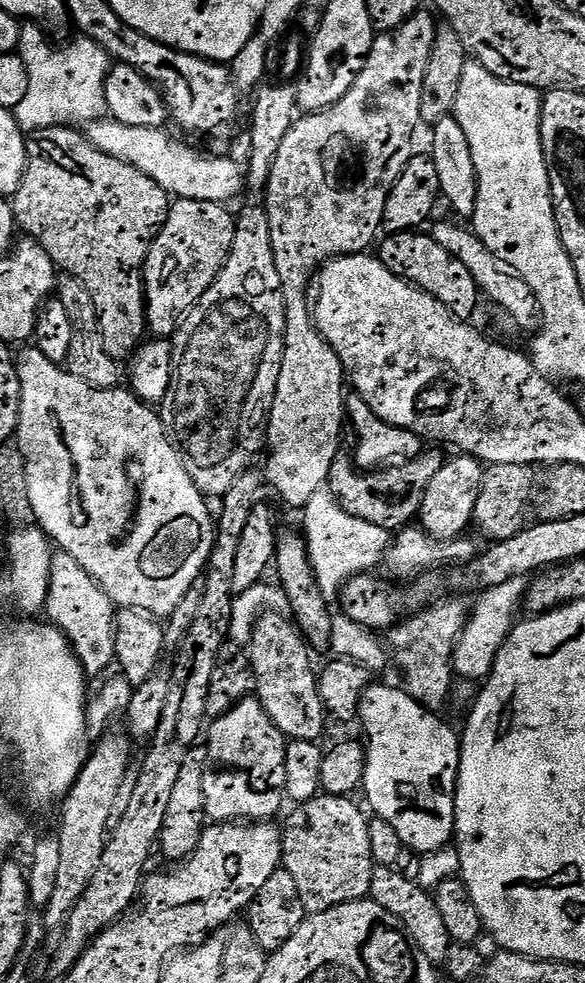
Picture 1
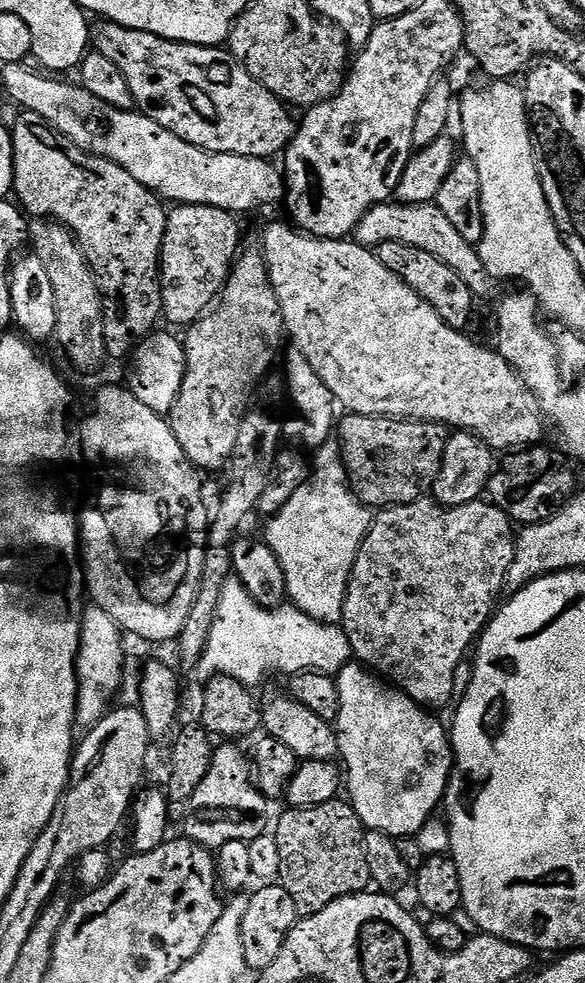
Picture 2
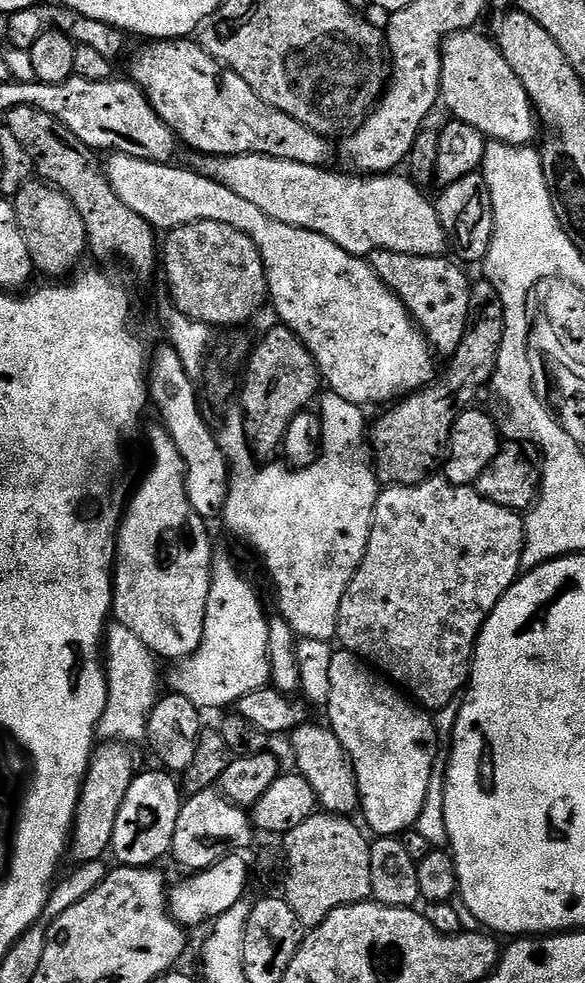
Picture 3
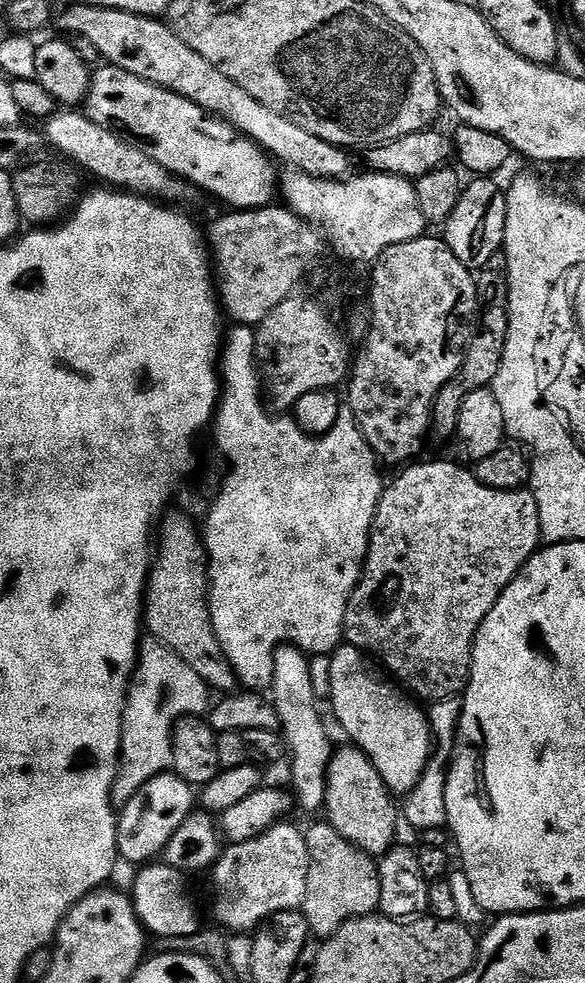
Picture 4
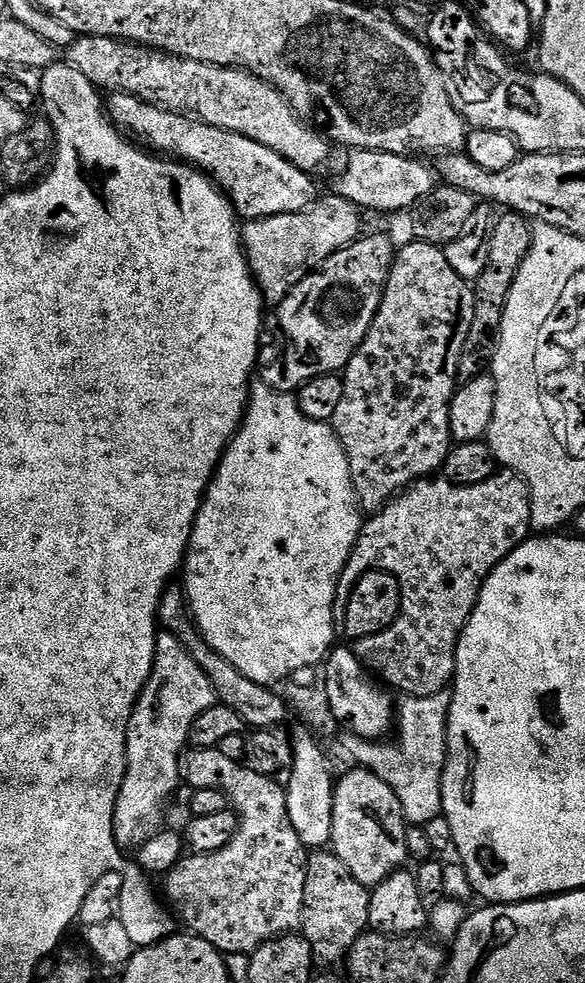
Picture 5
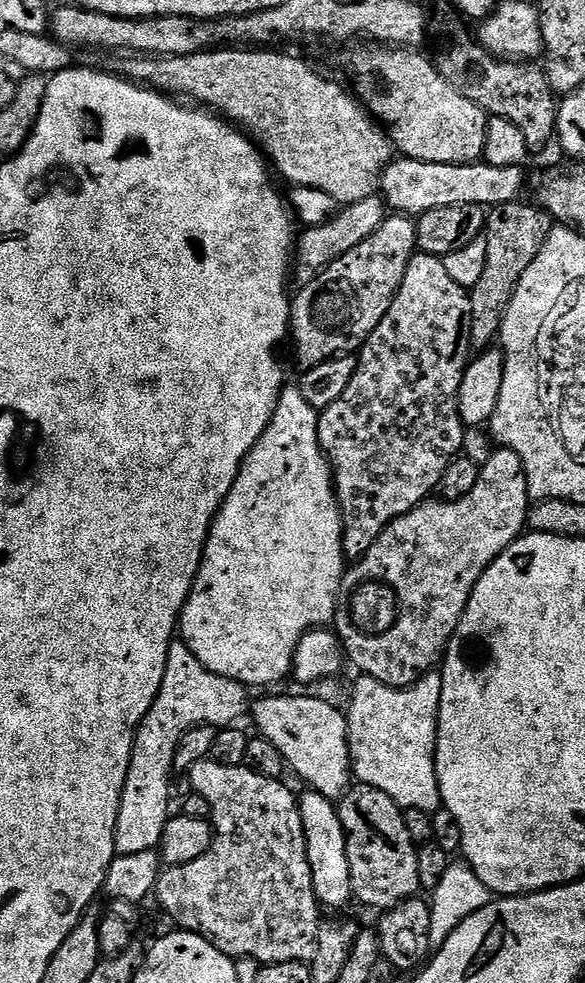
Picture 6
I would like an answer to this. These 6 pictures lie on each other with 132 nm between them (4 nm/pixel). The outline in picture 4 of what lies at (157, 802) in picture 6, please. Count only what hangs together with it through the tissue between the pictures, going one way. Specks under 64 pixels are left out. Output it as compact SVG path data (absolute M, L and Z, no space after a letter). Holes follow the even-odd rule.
M144 638L138 645L139 660L140 666L132 680L132 689L126 692L127 722L122 732L122 763L116 781L112 783L112 803L116 806L125 804L142 786L161 775L164 767L169 767L164 731L171 731L177 722L185 718L203 717L210 708L208 683L194 674L194 670L177 652L169 651L156 640Z

